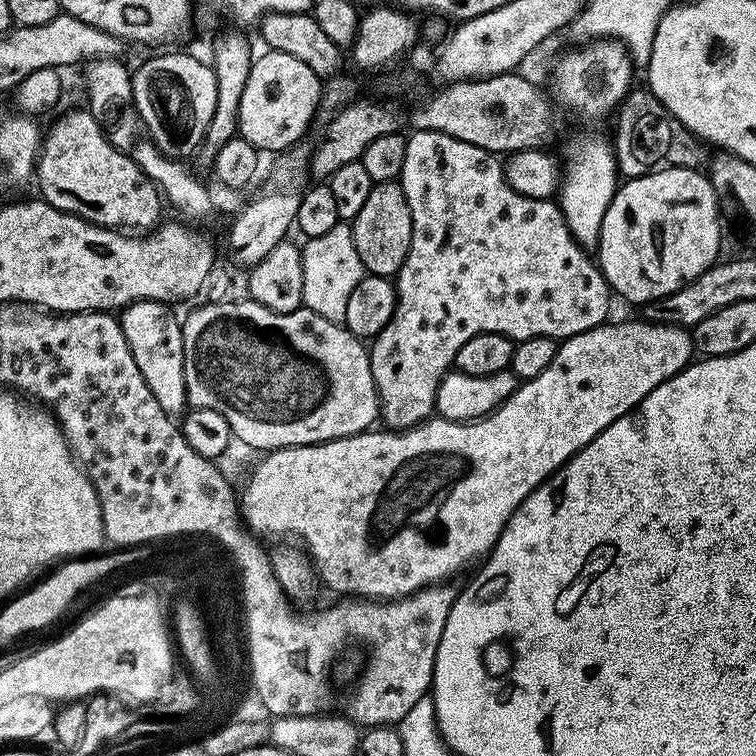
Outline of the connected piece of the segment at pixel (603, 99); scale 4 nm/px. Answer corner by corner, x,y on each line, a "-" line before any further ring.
611,38
585,44
588,44
585,48
564,52
557,58
552,68
552,92
557,102
565,104
572,112
597,112
600,116
611,117
633,87
632,57
623,43

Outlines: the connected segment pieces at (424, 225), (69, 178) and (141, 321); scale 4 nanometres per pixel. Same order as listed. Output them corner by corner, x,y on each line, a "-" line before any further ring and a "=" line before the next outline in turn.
416,130
411,134
413,136
407,137
406,158
402,162
402,170
398,177
400,189
406,194
406,202
410,206
410,214
412,215
410,250
406,254
406,262
394,277
396,312
390,318
388,325
374,337
370,344
372,377
376,387
376,395
380,398
379,419
385,420
388,423
385,425
392,430
414,428
418,424
423,424
436,412
436,391
440,385
440,379
455,365
458,350
462,350
462,346
466,342
470,342
470,338
487,332
502,334
513,342
529,340
535,336
567,338
596,328
609,319
608,296
610,297
610,289
608,281
605,280
604,273
594,263
593,257
591,260
588,257
591,255
581,248
576,239
572,237
572,232
564,221
564,215
560,212
559,203
553,202
551,199
535,200
515,192
504,178
501,161
484,148
474,146
470,142
462,142
445,132
=
87,110
68,112
52,129
47,129
36,158
35,183
40,183
39,195
50,206
71,216
80,216
92,224
117,230
151,230
161,223
160,204
162,196
155,184
133,162
131,155
120,152
104,135
103,128
=
135,300
119,313
118,319
126,334
130,354
134,354
142,378
146,378
154,398
158,398
158,406
162,406
168,416
176,418
186,408
184,325
181,317
176,317
168,308
171,307
162,300

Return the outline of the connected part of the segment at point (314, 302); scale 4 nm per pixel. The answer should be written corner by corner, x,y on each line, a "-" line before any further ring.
341,222
324,236
313,236
305,239
303,243
300,253
304,283
303,307
327,320
343,321
346,314
346,298
350,298
350,290
354,290
354,286
358,286
358,282
366,274
364,263
358,258
358,250
354,250
351,227

